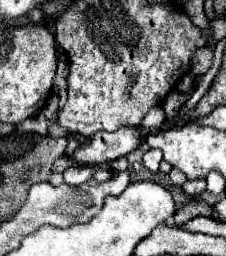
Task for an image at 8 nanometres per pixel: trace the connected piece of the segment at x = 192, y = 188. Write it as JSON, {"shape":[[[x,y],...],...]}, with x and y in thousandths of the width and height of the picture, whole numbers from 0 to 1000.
{"shape":[[[881,695],[881,703],[836,703],[836,711],[810,719],[810,742],[819,742],[819,758],[836,758],[836,766],[881,766],[881,758],[907,750],[907,703],[898,703],[898,695]]]}

